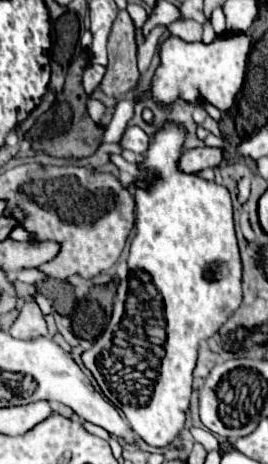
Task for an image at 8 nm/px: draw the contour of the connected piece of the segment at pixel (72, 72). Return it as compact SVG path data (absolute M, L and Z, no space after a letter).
M81 53L67 69L67 77L65 77L65 87L57 97L57 103L51 105L41 117L35 119L35 135L33 135L33 127L25 133L25 137L31 141L31 149L37 153L47 153L53 157L87 157L91 153L95 153L95 149L99 147L101 141L101 127L95 125L87 113L85 101L87 101L87 93L81 85L81 77L83 77L83 69L89 63L87 53Z

